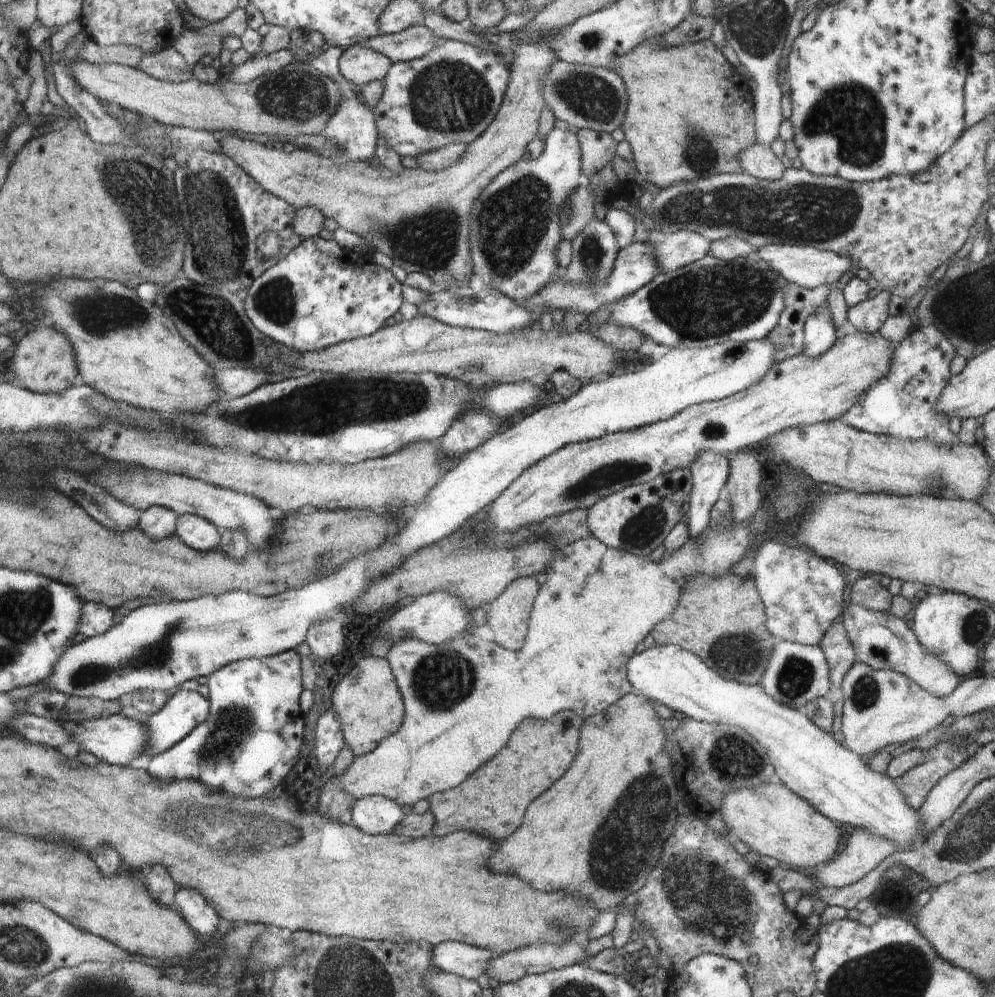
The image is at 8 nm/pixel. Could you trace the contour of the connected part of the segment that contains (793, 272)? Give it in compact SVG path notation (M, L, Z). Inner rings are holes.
M766 245L755 250L758 255L768 266L772 267L788 282L802 286L802 288L814 288L825 284L830 285L836 283L839 278L848 270L856 267L854 261L850 257L843 257L833 253L832 251L821 251L814 247L802 245Z

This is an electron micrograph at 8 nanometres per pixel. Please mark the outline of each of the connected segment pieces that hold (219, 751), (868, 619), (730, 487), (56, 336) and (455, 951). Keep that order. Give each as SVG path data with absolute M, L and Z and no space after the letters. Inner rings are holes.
M289 650L273 657L231 662L210 674L207 684L209 713L206 720L171 749L153 756L146 771L161 783L195 780L231 797L257 799L278 788L278 784L298 762L298 754L304 742L304 716L298 704L302 692L298 653Z
M850 599L844 602L841 615L856 662L867 664L873 669L886 669L903 674L916 682L921 689L938 698L946 697L962 682L963 677L954 669L950 669L949 664L939 654L921 645L904 619L887 611L881 613L868 610L859 603L852 603Z
M743 449L726 455L729 460L729 477L725 487L730 496L734 523L749 522L763 504L758 486L763 479L762 468L765 463L761 457Z
M49 323L26 335L16 344L12 371L24 381L26 389L35 393L62 393L74 384L79 374L71 340Z
M441 942L434 946L431 962L434 968L446 971L468 980L477 980L485 972L492 954L461 942Z

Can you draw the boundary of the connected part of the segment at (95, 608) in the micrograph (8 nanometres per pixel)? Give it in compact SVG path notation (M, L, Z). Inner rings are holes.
M86 601L83 603L82 618L78 632L87 637L100 636L113 628L115 611L102 603Z

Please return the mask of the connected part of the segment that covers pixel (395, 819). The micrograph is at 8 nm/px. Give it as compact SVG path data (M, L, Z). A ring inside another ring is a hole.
M374 795L355 800L350 824L366 834L381 835L397 831L404 817L397 802L382 795Z

